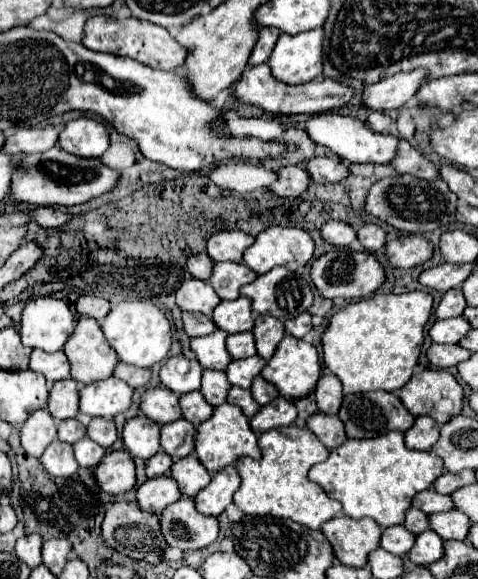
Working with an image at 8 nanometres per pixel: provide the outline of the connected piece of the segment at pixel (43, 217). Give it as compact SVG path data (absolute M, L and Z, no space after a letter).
M37 207L31 213L31 221L39 223L41 227L61 227L71 219L73 219L73 215L61 213L59 209L53 209L53 207Z

